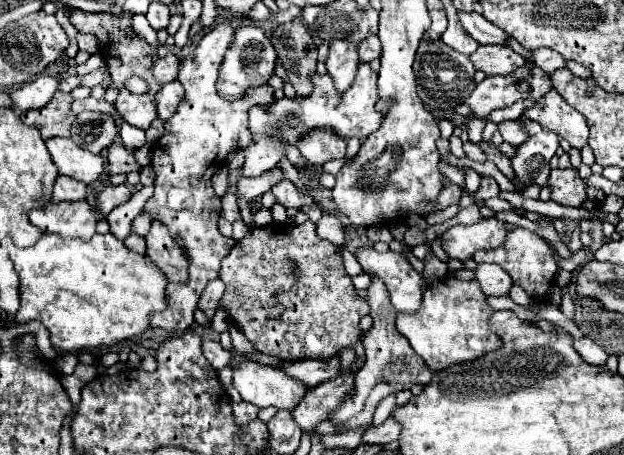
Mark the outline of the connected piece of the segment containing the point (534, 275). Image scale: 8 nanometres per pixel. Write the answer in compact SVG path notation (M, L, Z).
M599 218L591 220L593 228L590 231L590 235L593 239L593 243L589 247L583 247L580 250L573 253L570 259L557 259L554 257L553 252L547 243L535 235L533 231L527 231L527 229L521 229L521 227L515 227L513 231L509 231L507 235L507 243L503 247L497 247L497 249L487 249L487 251L477 251L473 255L473 259L477 263L497 263L501 265L507 273L511 276L513 283L523 287L531 297L537 297L537 299L545 299L545 295L549 293L551 285L553 285L553 279L555 279L555 271L562 268L579 268L583 261L589 254L595 253L602 245L603 238L605 237L602 232L602 221Z

